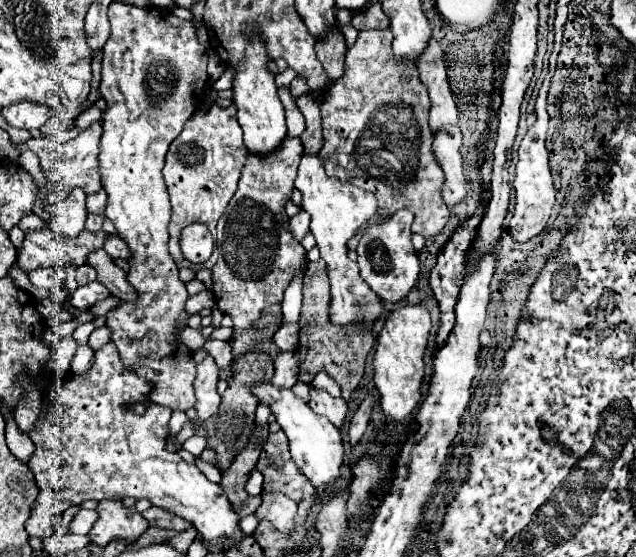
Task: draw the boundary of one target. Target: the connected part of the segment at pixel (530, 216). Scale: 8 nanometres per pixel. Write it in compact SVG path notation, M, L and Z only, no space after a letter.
M554 45L554 51L549 59L549 70L539 90L538 99L536 99L536 123L524 135L520 149L518 149L518 165L516 165L516 179L514 179L516 207L514 207L514 215L510 219L510 235L518 243L530 241L534 235L538 235L546 227L546 221L548 221L552 205L554 205L554 185L552 185L552 175L550 175L550 167L548 167L548 151L544 147L544 139L546 139L548 131L547 96L561 46Z

